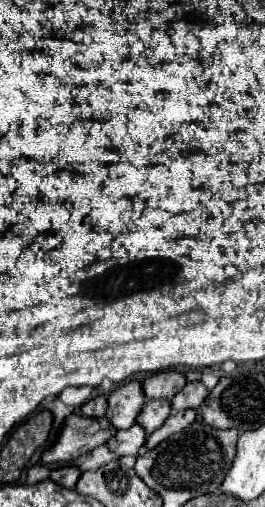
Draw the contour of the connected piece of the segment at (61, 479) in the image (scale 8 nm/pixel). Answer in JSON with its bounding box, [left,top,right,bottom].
[50,466,80,488]

